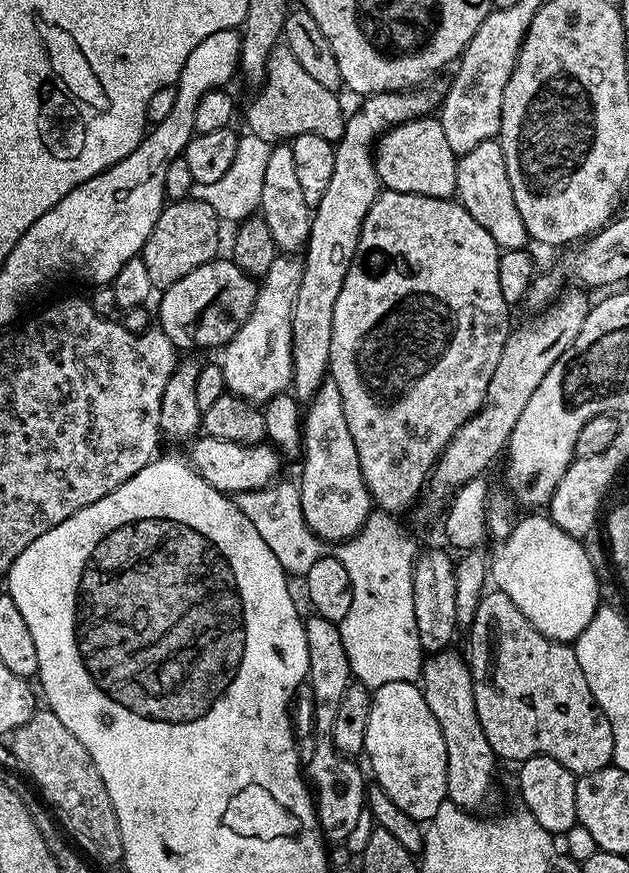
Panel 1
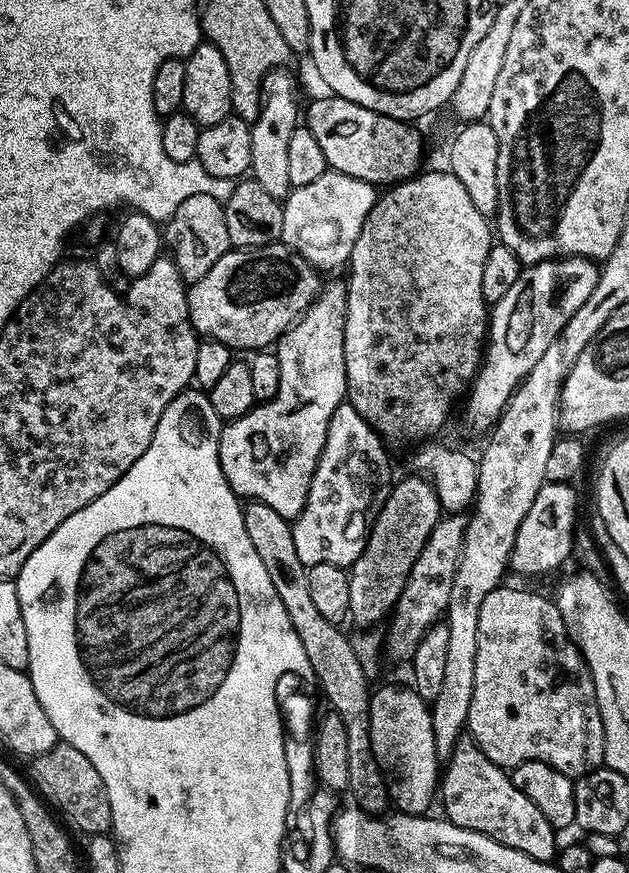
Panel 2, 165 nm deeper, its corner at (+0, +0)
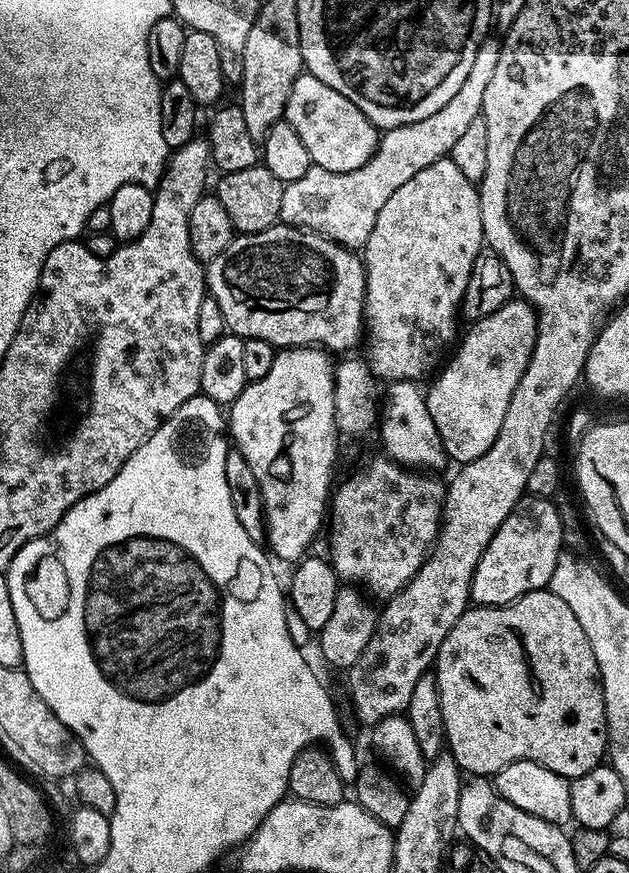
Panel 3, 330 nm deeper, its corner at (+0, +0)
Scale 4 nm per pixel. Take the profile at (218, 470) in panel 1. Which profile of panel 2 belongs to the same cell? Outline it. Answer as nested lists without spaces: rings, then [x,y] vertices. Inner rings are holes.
[[[336,278],[323,281],[314,302],[275,345],[278,366],[282,366],[282,382],[278,382],[278,394],[274,394],[274,398],[257,403],[255,408],[242,414],[242,418],[227,421],[220,430],[220,465],[232,491],[245,501],[266,502],[266,506],[278,510],[278,514],[282,514],[282,518],[289,522],[296,519],[306,505],[307,490],[326,442],[330,418],[348,395],[344,353],[348,282],[344,278],[332,279]]]

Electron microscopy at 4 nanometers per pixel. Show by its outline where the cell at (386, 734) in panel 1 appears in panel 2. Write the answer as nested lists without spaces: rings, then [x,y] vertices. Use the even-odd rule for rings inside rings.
[[[388,684],[385,688],[376,688],[370,702],[370,742],[378,758],[381,770],[388,782],[388,795],[396,812],[406,812],[410,816],[427,813],[428,808],[438,796],[438,781],[442,775],[441,761],[436,759],[434,750],[434,726],[429,705],[416,692],[415,688]]]

